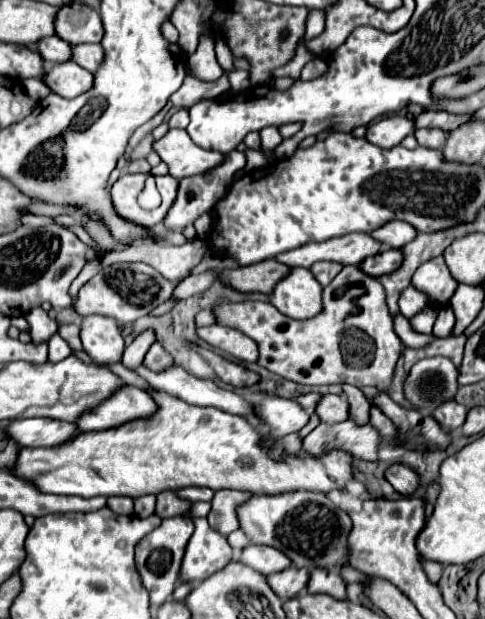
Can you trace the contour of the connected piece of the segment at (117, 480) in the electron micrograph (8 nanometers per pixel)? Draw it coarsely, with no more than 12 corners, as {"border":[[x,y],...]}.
{"border":[[157,411],[21,447],[41,493],[279,495],[351,481],[351,455],[273,461],[239,415]]}

